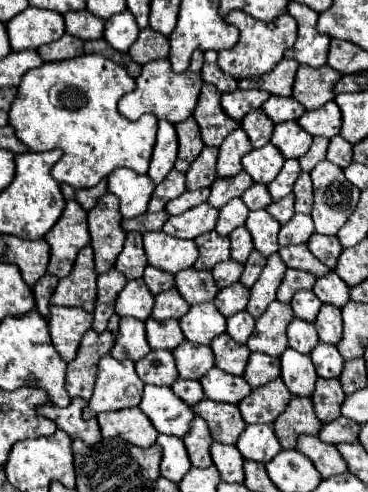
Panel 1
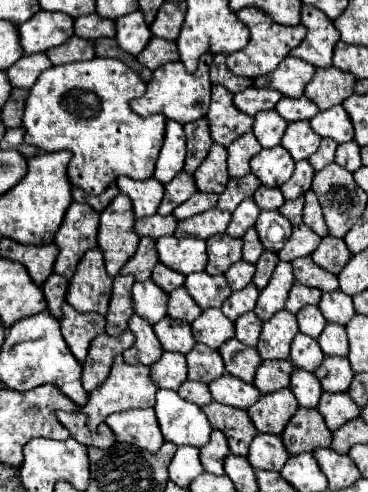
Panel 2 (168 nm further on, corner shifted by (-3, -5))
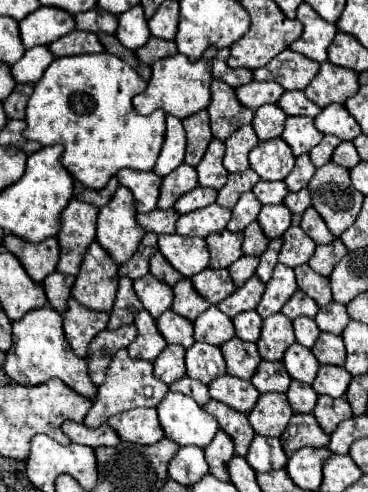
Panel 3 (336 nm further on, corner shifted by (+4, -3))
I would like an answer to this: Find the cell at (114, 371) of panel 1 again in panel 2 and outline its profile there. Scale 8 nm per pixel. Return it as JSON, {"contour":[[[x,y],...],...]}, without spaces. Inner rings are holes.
{"contour":[[[117,356],[113,360],[113,366],[111,366],[111,374],[109,378],[95,390],[89,394],[89,402],[83,406],[83,412],[89,416],[89,422],[87,426],[91,430],[97,428],[99,422],[103,422],[109,414],[113,412],[123,412],[123,410],[131,410],[131,408],[149,408],[149,406],[155,406],[155,392],[159,388],[151,382],[149,378],[149,368],[143,366],[143,364],[135,364],[135,366],[129,366],[123,362],[121,356]]]}

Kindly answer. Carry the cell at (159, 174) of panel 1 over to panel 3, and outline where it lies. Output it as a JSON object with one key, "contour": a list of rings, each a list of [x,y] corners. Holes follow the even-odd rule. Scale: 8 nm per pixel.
{"contour":[[[168,114],[166,140],[162,146],[162,154],[158,156],[158,162],[154,166],[154,172],[158,176],[168,176],[172,170],[176,170],[184,162],[184,152],[186,152],[186,132],[182,128],[182,120]]]}

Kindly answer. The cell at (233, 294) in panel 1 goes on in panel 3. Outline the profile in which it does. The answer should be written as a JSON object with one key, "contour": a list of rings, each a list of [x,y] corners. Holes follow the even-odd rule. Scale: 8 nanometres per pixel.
{"contour":[[[252,276],[244,286],[236,288],[236,292],[230,298],[218,302],[218,308],[230,318],[234,318],[240,312],[254,310],[264,294],[264,288],[266,288],[266,284],[258,276]]]}

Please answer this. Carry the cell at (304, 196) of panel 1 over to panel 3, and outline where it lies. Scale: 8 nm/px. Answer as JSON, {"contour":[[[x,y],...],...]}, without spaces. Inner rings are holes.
{"contour":[[[308,208],[302,216],[302,230],[316,242],[316,244],[330,244],[334,240],[332,232],[328,230],[326,222],[322,220],[322,216],[314,210],[314,208]]]}

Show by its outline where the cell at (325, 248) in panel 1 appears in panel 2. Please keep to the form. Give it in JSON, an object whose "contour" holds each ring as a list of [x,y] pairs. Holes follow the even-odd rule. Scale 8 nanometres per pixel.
{"contour":[[[325,236],[325,238],[321,238],[321,244],[311,254],[311,258],[317,266],[321,266],[333,274],[339,274],[343,270],[343,266],[347,264],[347,260],[351,258],[351,252],[347,250],[347,246],[341,238]]]}

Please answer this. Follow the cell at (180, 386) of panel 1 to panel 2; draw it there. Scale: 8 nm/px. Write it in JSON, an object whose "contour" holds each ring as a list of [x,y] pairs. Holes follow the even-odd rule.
{"contour":[[[187,380],[187,382],[177,390],[177,394],[179,394],[181,398],[189,400],[189,402],[195,402],[197,406],[205,406],[205,404],[209,404],[209,402],[213,400],[213,398],[211,398],[211,392],[209,392],[209,388],[207,388],[205,382],[191,382],[191,380]]]}

